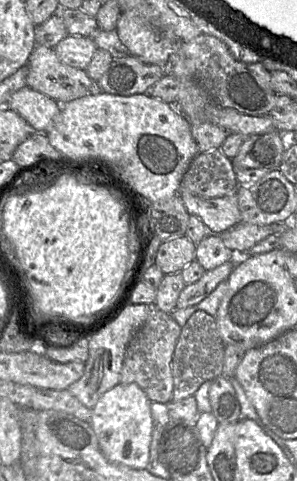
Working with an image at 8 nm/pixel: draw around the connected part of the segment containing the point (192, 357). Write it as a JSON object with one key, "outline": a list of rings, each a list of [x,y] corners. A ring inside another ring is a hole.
{"outline":[[[196,311],[182,327],[174,349],[172,401],[176,402],[193,396],[205,381],[223,375],[225,347],[218,332],[216,318],[205,311]]]}

